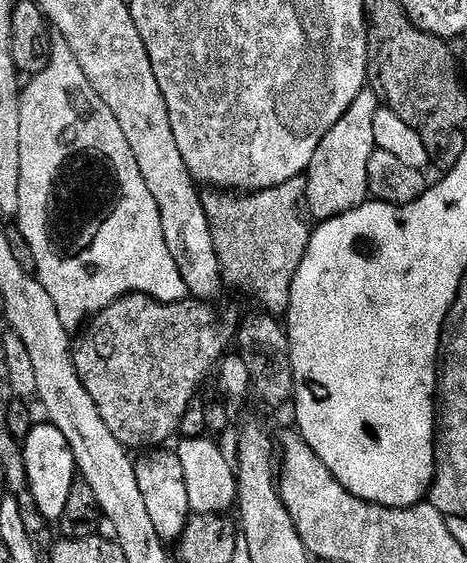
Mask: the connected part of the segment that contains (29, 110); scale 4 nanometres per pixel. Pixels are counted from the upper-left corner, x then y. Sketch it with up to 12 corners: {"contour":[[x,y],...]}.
{"contour":[[65,39],[20,96],[18,230],[70,333],[189,298]]}

